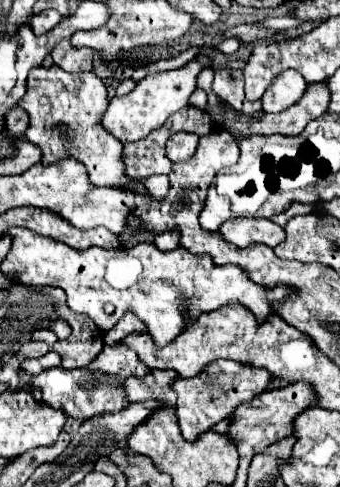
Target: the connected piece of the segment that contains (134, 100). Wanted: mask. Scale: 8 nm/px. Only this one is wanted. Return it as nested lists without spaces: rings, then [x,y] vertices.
[[[199,55],[193,61],[189,61],[185,67],[175,69],[175,71],[161,71],[155,75],[147,75],[145,79],[141,79],[137,83],[137,87],[125,95],[125,97],[113,97],[109,101],[109,109],[103,117],[103,127],[119,141],[139,141],[143,137],[147,137],[151,131],[155,131],[157,127],[163,125],[163,121],[189,105],[189,95],[195,91],[195,81],[197,75],[211,67],[213,59],[209,55]]]

